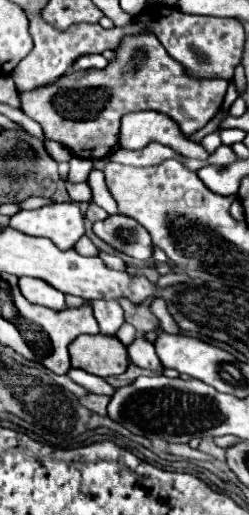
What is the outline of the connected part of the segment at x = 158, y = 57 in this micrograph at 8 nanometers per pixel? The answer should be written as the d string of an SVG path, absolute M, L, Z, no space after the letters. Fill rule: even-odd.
M138 32L138 34L124 36L122 44L114 50L114 54L116 54L116 58L112 62L108 62L108 66L102 70L90 68L90 70L72 72L68 76L62 76L60 80L56 80L50 86L40 86L36 90L20 94L22 110L42 126L44 138L62 142L66 148L72 150L72 154L76 154L80 158L94 160L94 158L108 156L108 152L112 152L118 146L120 118L128 112L134 112L134 110L164 112L180 124L180 130L186 136L192 136L196 130L204 128L208 124L208 120L220 110L228 82L218 80L218 78L196 80L194 76L190 76L186 72L186 68L182 68L182 64L178 64L174 58L170 58L170 54L162 48L160 40L152 32Z

